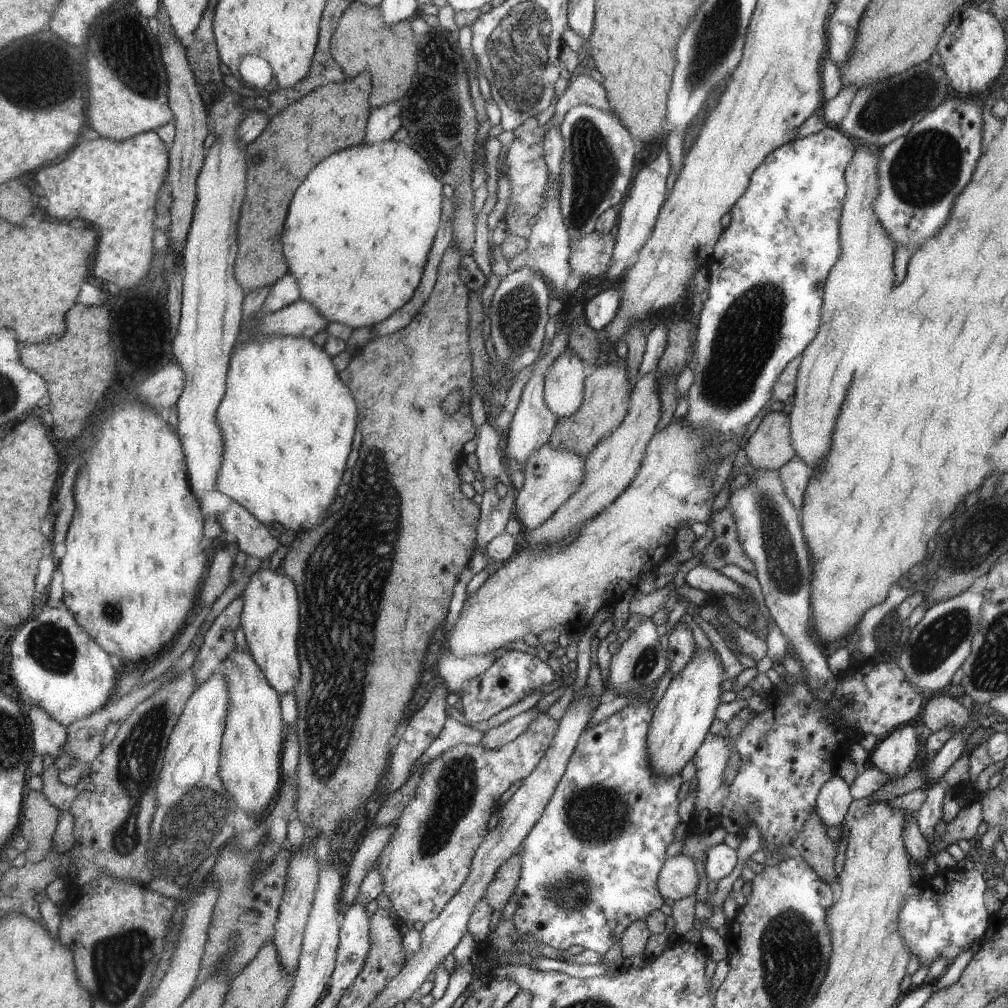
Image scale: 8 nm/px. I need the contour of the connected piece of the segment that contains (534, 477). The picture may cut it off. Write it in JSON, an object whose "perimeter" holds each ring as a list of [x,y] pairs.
{"perimeter":[[[545,443],[527,457],[523,466],[524,483],[515,495],[513,515],[521,526],[534,529],[545,523],[581,487],[586,474],[585,457],[571,451],[561,452]]]}

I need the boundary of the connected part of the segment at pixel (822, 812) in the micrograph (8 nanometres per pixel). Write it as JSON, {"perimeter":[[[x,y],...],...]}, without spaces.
{"perimeter":[[[835,772],[826,783],[823,783],[821,793],[817,796],[817,806],[814,811],[822,820],[825,828],[842,827],[846,810],[851,801],[848,785]]]}

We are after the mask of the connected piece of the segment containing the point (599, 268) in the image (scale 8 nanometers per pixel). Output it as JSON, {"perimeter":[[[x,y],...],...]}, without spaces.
{"perimeter":[[[593,229],[582,237],[569,240],[568,263],[570,274],[588,280],[591,276],[604,274],[613,258],[614,237]]]}

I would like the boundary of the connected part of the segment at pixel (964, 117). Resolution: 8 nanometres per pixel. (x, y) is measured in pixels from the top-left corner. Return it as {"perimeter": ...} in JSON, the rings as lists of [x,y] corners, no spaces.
{"perimeter":[[[953,94],[951,98],[945,99],[937,108],[924,115],[906,135],[897,137],[889,144],[876,149],[878,194],[874,198],[874,213],[895,246],[919,246],[923,240],[935,236],[937,230],[947,220],[955,196],[969,182],[969,176],[981,152],[983,117],[979,114],[981,110],[973,102],[963,102],[963,99],[971,98]]]}

